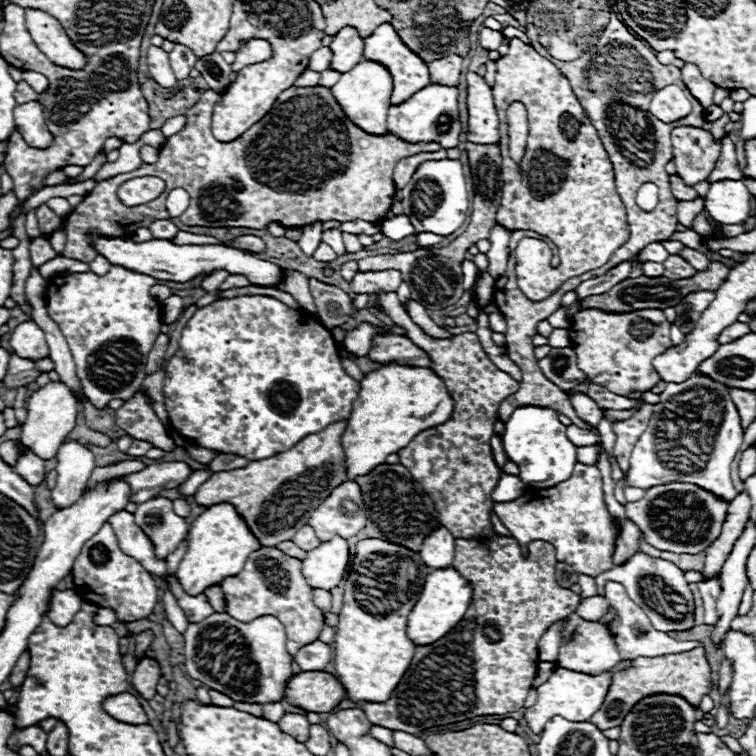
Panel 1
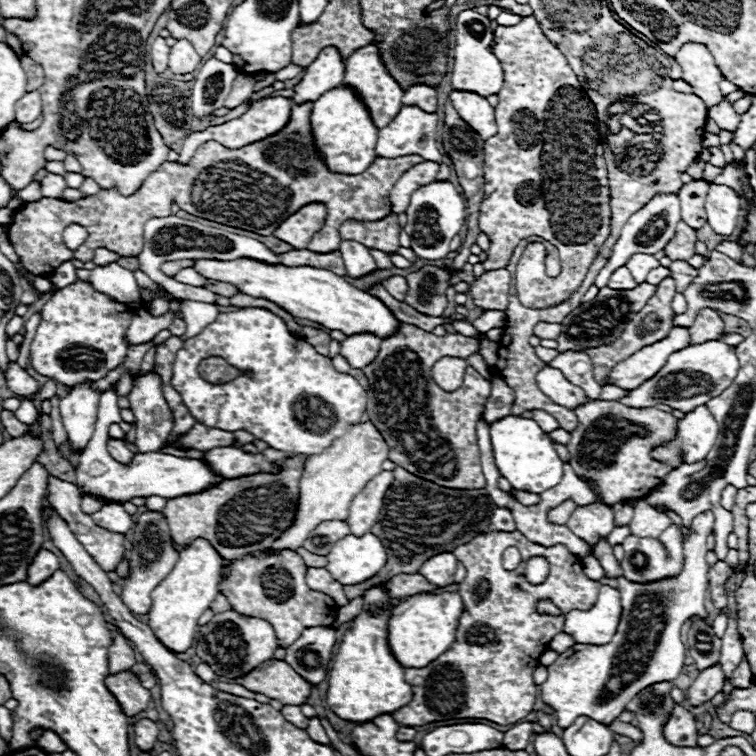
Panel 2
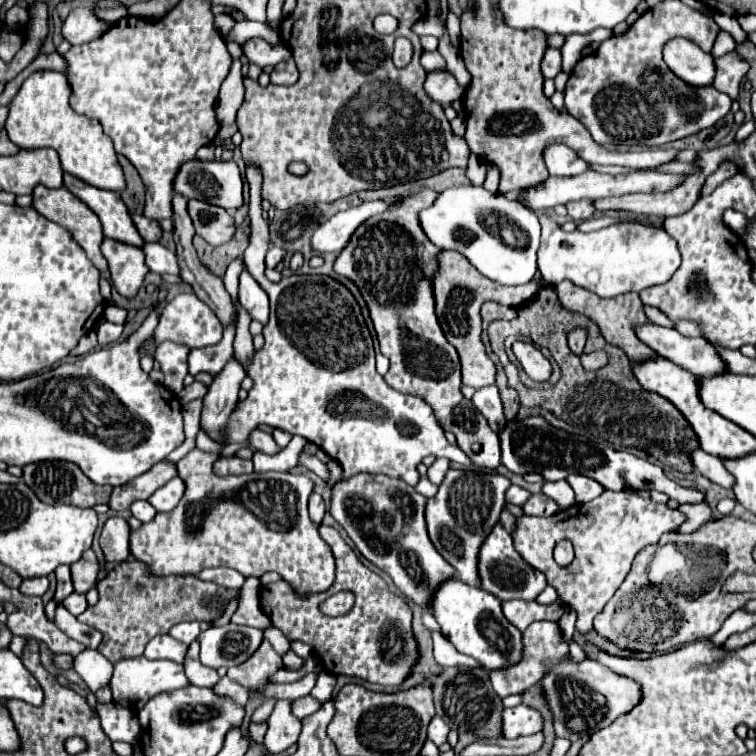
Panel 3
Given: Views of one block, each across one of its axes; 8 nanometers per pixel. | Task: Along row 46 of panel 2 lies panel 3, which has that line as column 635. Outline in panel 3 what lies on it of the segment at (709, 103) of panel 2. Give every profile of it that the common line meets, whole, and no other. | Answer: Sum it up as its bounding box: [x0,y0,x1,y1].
[542,658,642,742]

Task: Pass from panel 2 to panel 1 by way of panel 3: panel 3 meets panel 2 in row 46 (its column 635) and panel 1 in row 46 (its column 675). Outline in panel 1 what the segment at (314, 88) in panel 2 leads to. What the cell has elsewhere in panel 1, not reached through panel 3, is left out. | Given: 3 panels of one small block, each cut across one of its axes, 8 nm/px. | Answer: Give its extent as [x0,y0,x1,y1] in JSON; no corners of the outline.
[330,28,364,74]

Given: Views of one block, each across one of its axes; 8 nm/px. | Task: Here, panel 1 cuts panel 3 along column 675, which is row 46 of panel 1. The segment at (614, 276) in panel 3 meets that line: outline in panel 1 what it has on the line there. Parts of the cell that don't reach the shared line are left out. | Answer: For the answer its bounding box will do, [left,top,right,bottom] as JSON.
[232,38,272,72]

